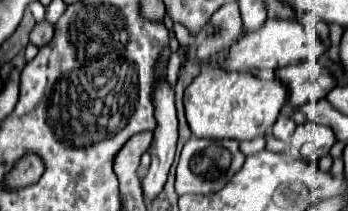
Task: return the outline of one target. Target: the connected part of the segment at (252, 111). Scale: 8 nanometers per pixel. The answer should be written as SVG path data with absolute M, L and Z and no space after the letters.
M211 66L187 86L183 102L189 128L195 136L211 140L253 140L275 124L287 98L289 90L279 78L261 80L249 72L227 72L219 66Z

